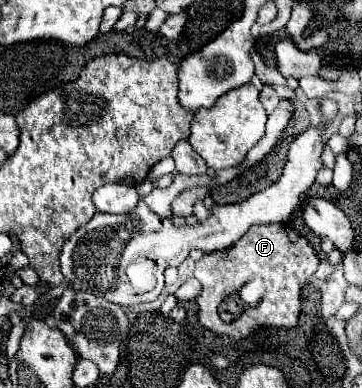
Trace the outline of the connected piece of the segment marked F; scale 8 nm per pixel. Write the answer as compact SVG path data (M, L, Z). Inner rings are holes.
M287 224L253 226L229 250L203 254L203 258L197 260L195 278L201 282L201 294L197 296L201 326L237 340L247 338L259 326L295 328L301 312L301 288L313 276L317 264L319 256L309 240ZM233 292L243 298L245 308L237 320L223 322L217 314L217 306Z

